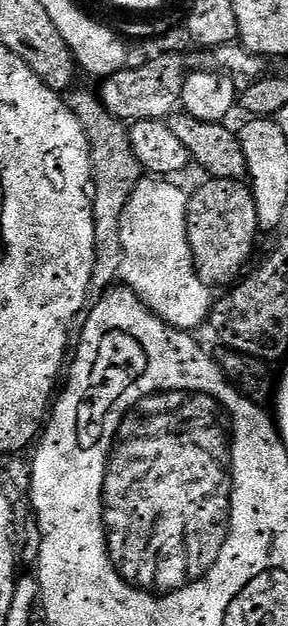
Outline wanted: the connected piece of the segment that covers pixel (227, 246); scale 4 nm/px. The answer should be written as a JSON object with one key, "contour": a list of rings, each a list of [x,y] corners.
{"contour":[[[209,178],[205,182],[189,198],[188,244],[199,280],[219,290],[238,279],[239,270],[251,256],[260,226],[252,190],[244,181]]]}

